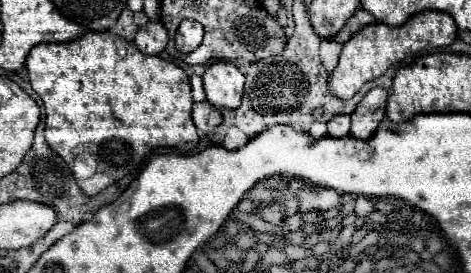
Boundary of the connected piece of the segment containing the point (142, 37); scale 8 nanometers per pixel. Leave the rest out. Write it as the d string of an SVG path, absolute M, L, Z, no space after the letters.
M150 20L146 26L138 28L134 44L138 46L138 50L142 54L156 56L156 54L160 54L166 48L166 44L168 44L168 32L162 26L162 22L152 22Z

